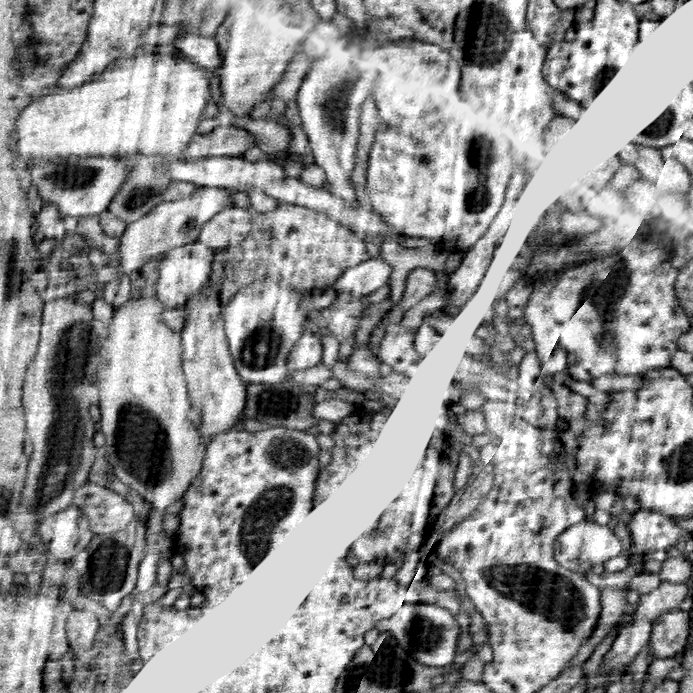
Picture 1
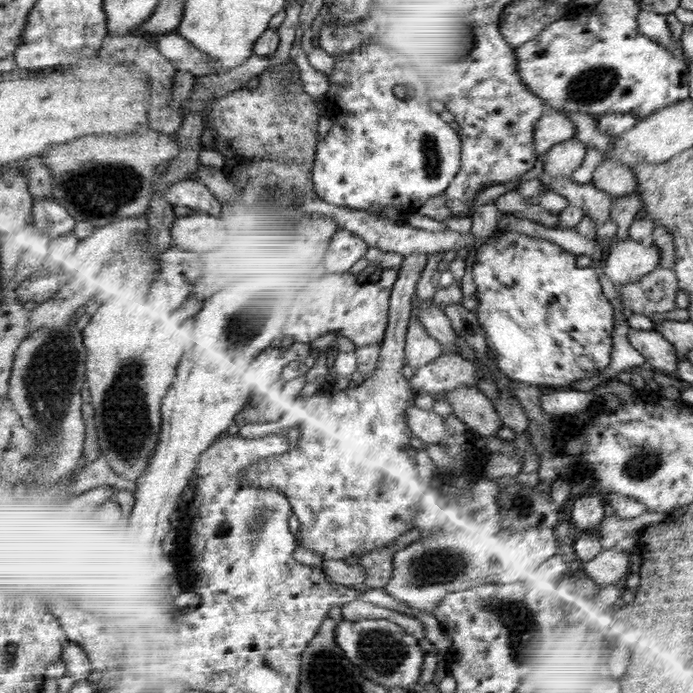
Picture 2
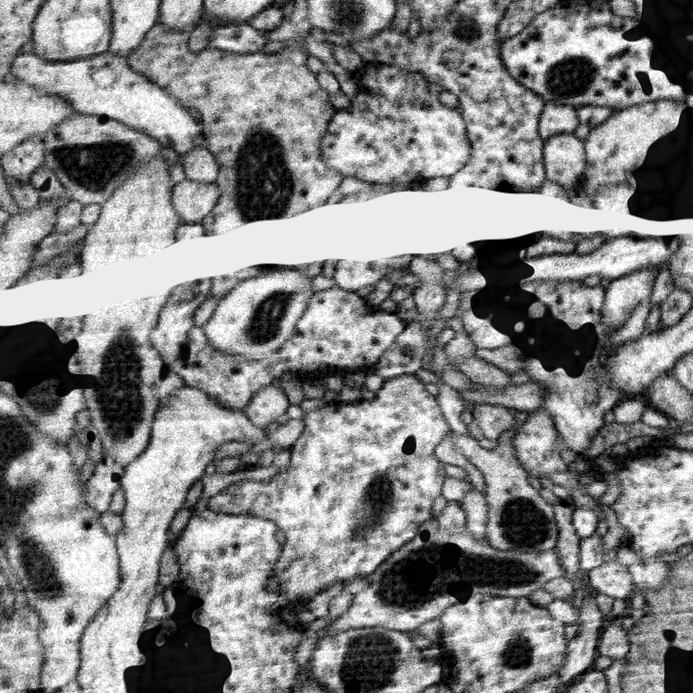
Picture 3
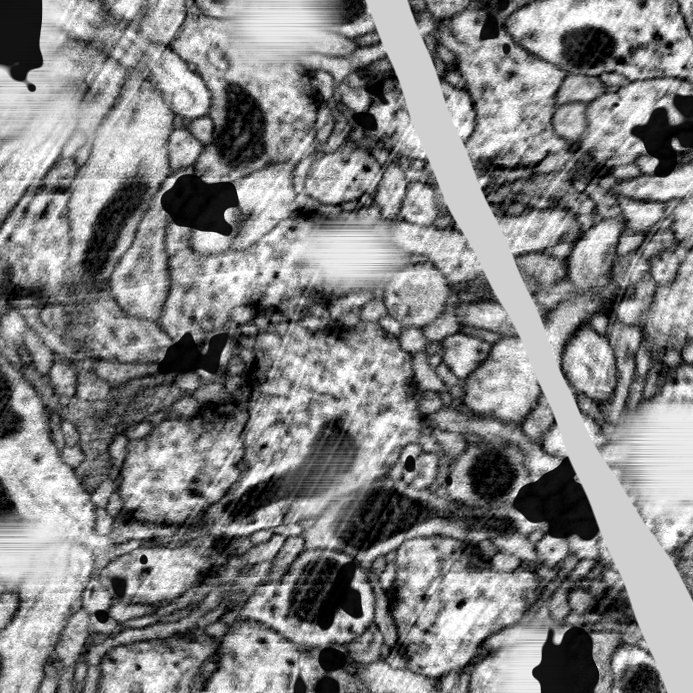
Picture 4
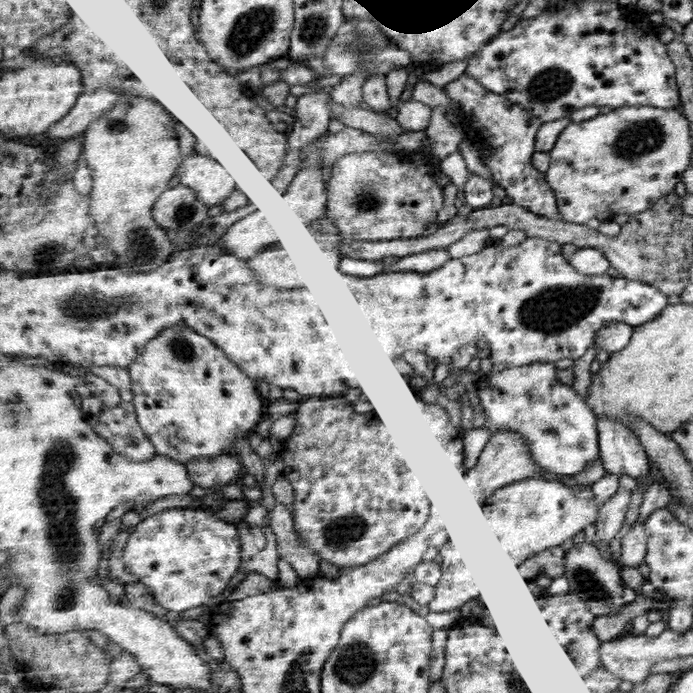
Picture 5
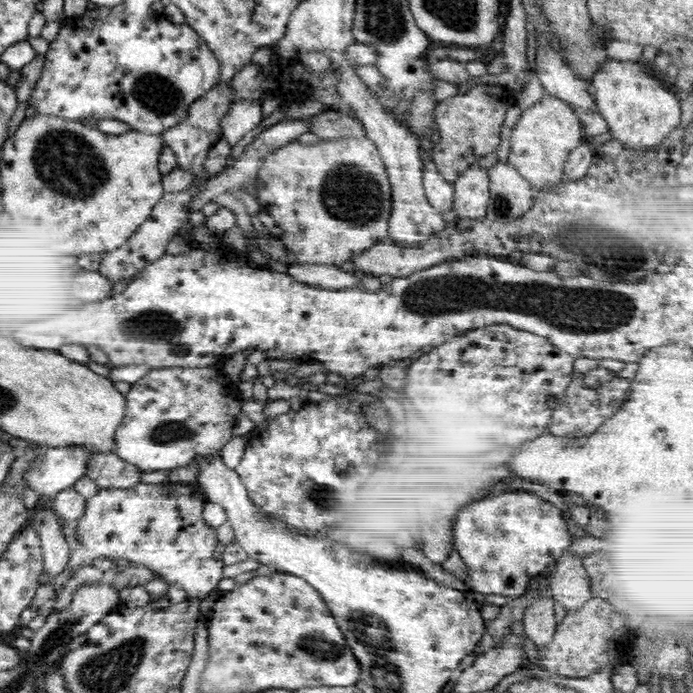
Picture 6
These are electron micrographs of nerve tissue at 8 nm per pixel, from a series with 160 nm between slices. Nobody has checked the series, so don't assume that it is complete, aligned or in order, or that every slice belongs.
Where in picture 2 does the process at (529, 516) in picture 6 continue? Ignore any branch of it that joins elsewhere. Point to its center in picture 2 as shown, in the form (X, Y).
(259, 607)

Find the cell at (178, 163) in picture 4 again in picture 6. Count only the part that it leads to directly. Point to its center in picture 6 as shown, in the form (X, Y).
(507, 194)

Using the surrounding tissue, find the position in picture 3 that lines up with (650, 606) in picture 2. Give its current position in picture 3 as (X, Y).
(663, 617)

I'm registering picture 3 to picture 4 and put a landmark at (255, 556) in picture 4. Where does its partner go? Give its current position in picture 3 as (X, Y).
(297, 630)

